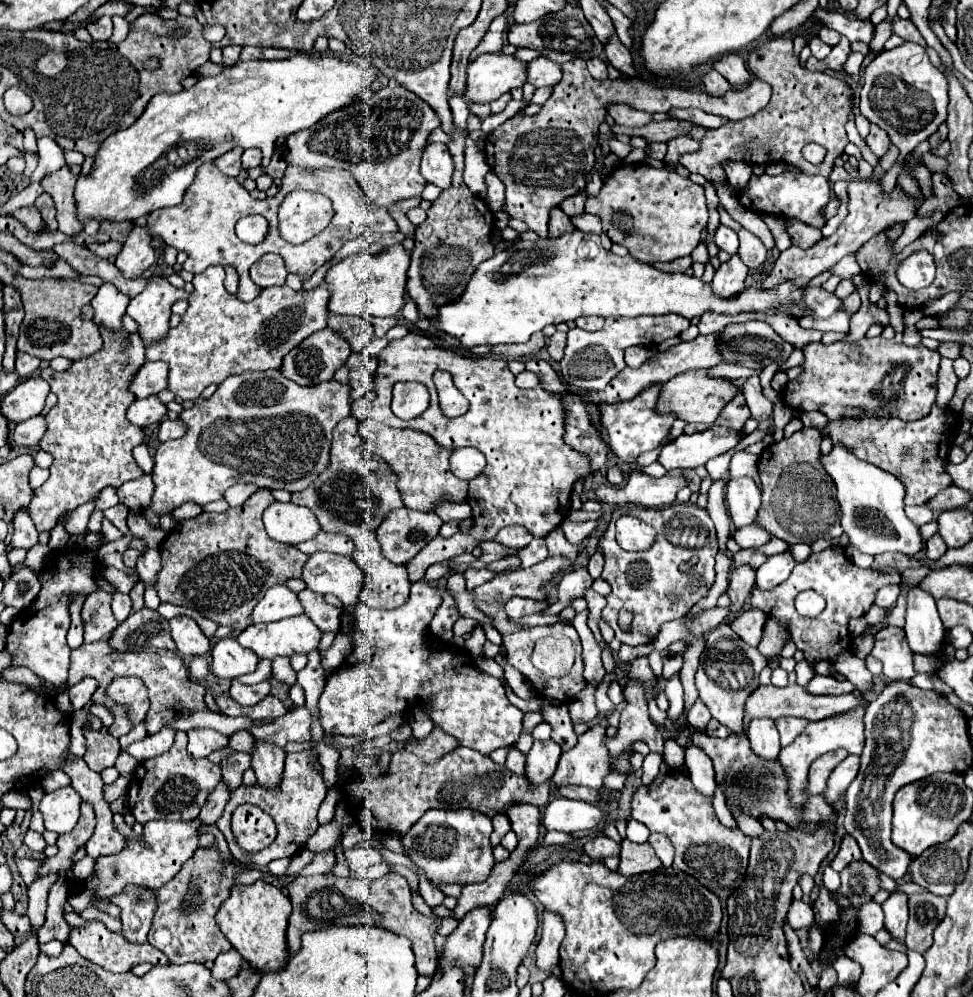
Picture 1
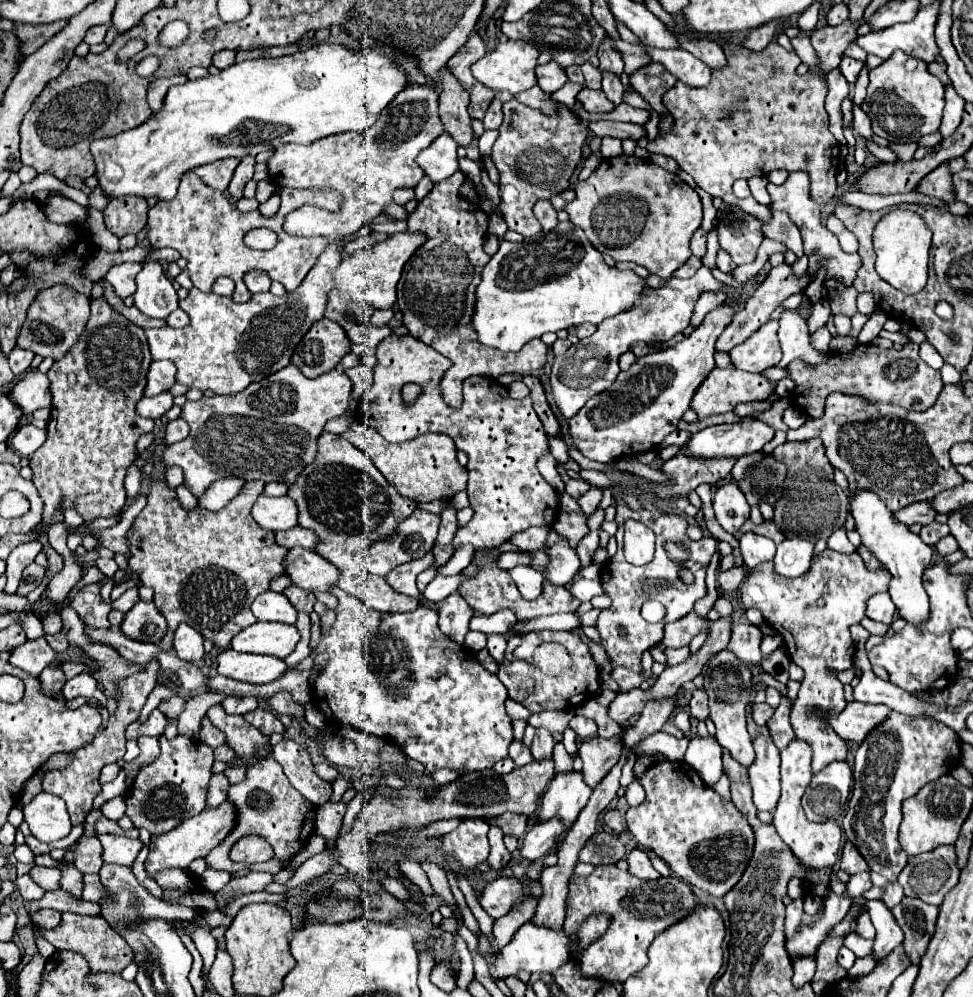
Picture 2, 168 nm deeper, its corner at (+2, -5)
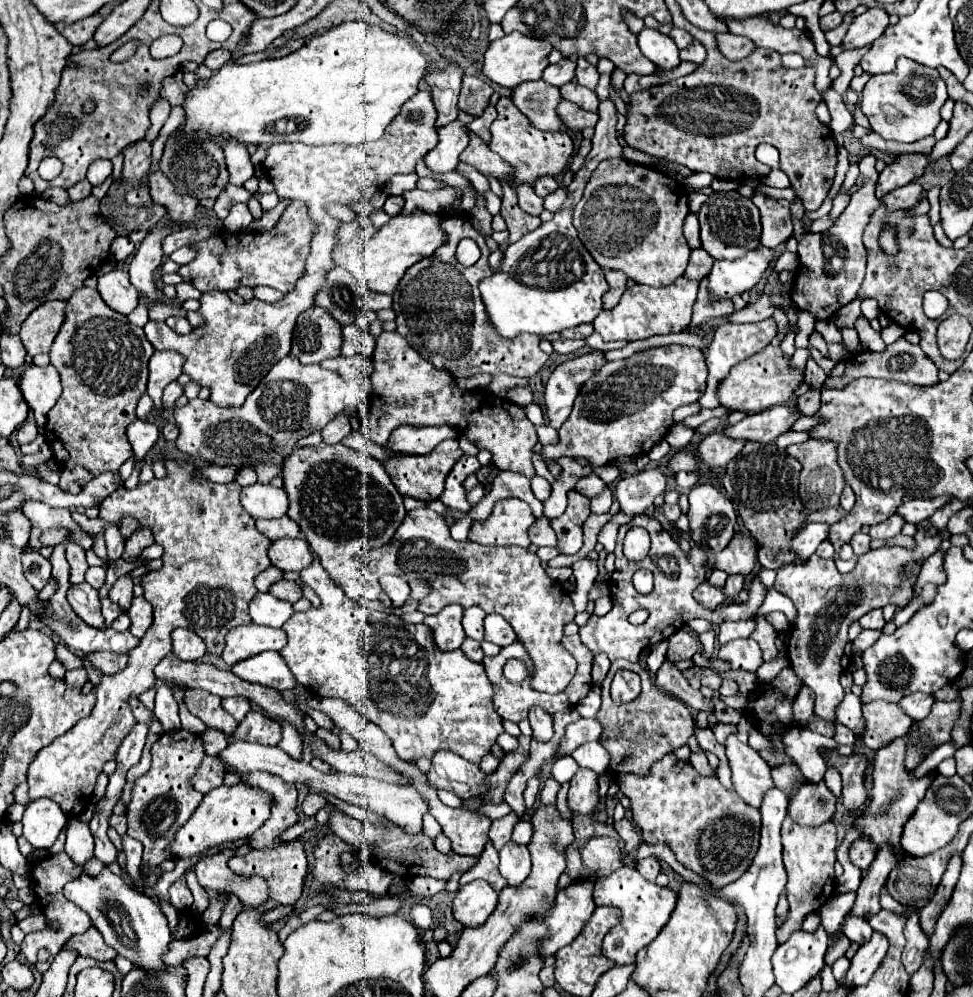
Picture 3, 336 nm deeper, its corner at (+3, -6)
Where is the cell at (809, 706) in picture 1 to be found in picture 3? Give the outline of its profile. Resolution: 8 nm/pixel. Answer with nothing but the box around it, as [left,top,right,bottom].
[861,700,913,750]

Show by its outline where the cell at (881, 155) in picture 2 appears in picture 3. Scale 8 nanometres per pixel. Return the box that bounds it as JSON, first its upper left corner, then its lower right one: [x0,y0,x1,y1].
[725,16,833,93]

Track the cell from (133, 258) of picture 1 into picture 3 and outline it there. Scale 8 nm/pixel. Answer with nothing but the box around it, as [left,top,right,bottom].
[97,270,137,316]

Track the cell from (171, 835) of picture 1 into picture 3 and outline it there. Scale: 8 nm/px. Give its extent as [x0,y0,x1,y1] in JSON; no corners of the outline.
[171,782,273,858]

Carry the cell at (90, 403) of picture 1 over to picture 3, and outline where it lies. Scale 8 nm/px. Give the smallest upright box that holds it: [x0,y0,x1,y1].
[45,288,155,474]

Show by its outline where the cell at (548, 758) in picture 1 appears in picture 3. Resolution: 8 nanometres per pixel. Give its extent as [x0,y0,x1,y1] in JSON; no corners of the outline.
[529,706,553,740]

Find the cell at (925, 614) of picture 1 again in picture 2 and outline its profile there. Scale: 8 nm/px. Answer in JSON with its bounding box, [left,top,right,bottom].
[850,489,934,627]

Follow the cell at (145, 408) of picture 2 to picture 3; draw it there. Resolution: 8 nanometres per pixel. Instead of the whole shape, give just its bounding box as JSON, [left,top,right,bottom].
[163,380,183,408]

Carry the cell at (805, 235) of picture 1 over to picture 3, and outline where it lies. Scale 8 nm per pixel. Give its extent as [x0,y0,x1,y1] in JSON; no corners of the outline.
[751,188,793,248]

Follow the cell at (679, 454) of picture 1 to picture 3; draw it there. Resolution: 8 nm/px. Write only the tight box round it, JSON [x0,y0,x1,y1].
[725,406,797,444]

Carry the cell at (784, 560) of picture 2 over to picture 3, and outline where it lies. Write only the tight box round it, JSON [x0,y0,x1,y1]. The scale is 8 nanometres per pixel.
[793,522,829,560]

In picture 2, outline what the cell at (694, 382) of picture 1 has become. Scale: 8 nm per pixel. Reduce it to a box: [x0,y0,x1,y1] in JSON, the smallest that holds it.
[690,367,774,419]

